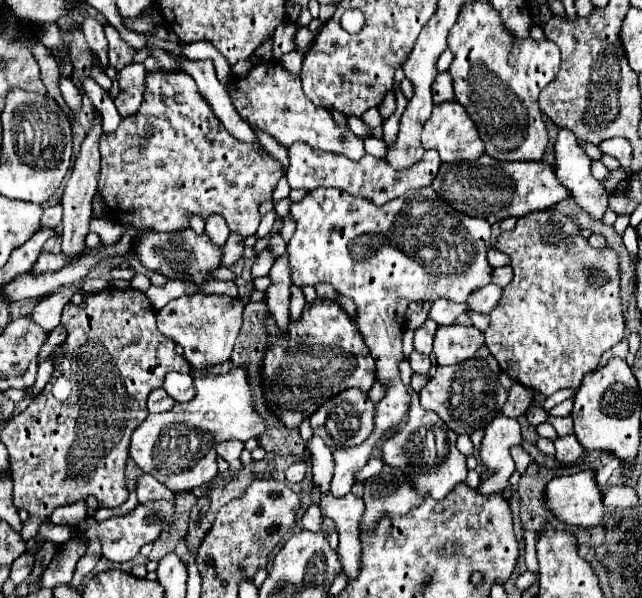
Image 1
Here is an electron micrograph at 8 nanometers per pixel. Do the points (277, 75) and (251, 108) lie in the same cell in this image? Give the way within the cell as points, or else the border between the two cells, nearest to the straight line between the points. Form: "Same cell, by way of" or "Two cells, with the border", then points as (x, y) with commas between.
Same cell, by way of (282, 89)

